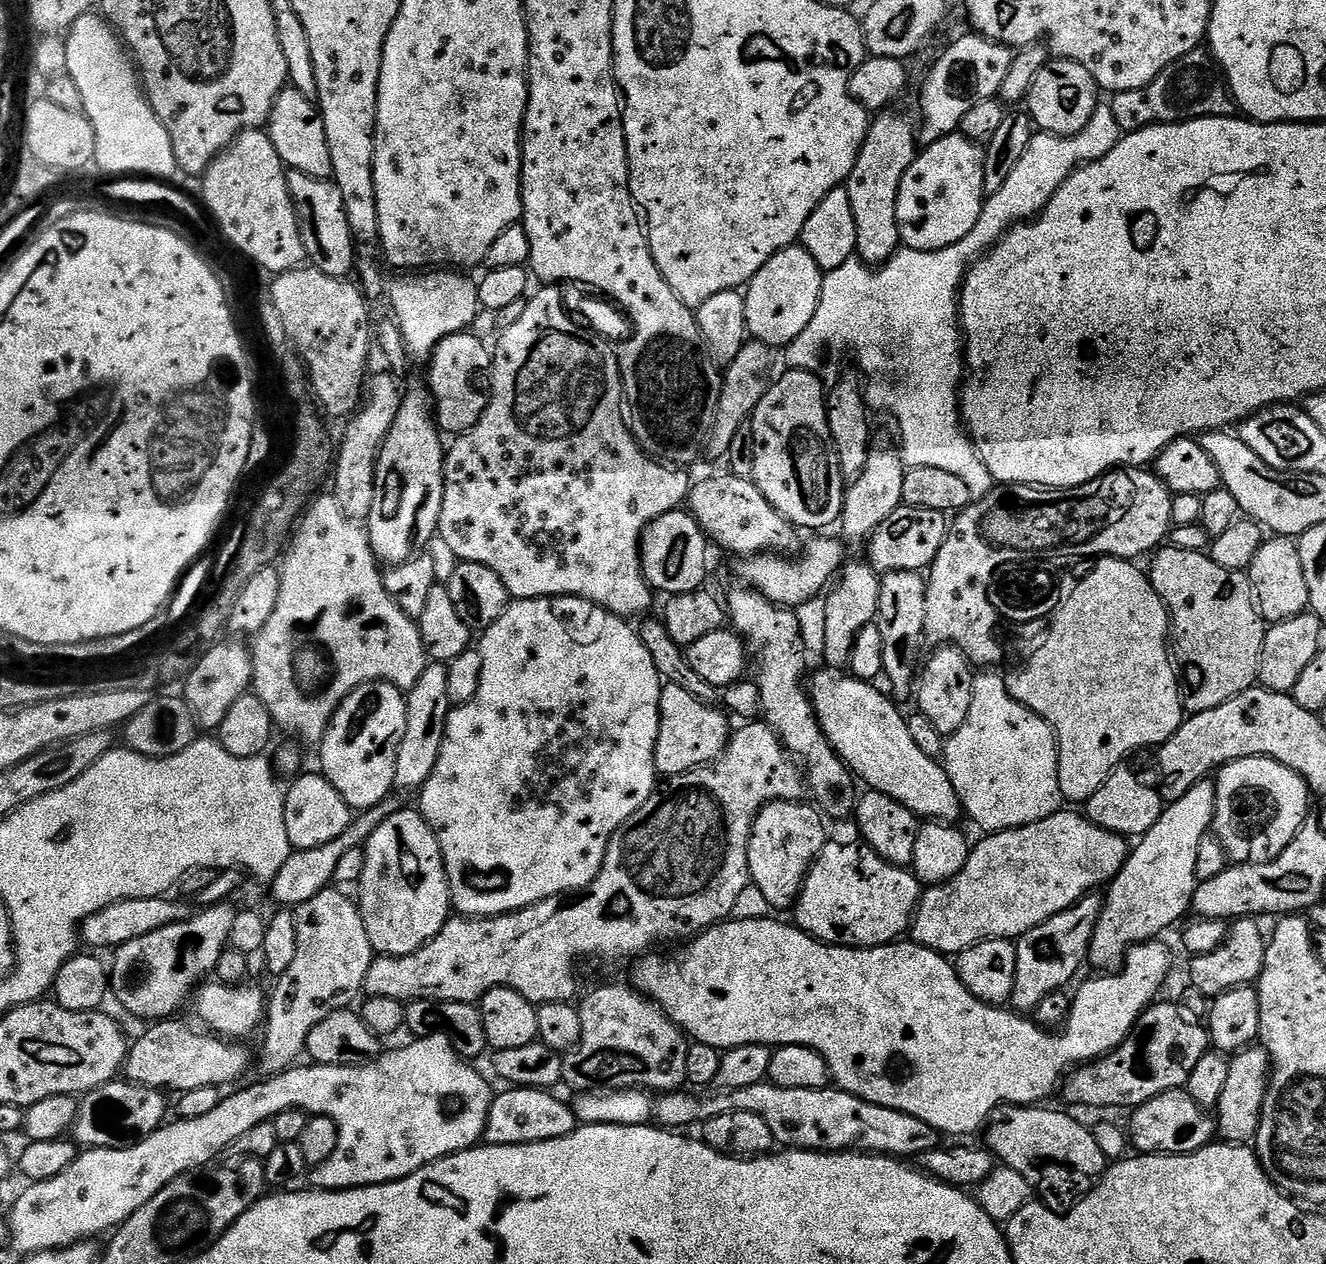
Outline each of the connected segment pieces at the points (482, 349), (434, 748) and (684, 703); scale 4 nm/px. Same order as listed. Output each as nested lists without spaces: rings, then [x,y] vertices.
[[[471,331],[459,332],[443,340],[433,350],[428,366],[426,384],[434,401],[434,419],[437,425],[445,433],[470,431],[480,421],[488,405],[492,370],[492,352],[489,345],[473,336]]]
[[[429,663],[428,668],[422,670],[422,678],[418,678],[418,682],[407,689],[406,734],[402,734],[402,746],[398,746],[398,762],[394,766],[396,788],[399,791],[419,793],[430,774],[434,774],[434,766],[438,766],[438,754],[442,754],[444,731],[450,711],[446,694],[447,673],[445,665]]]
[[[665,683],[660,690],[660,729],[656,743],[656,770],[661,777],[680,776],[719,760],[730,739],[729,717],[719,707],[694,698],[682,686]]]

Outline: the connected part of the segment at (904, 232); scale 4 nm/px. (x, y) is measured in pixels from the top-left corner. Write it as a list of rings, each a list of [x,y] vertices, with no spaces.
[[[959,134],[927,145],[906,170],[898,190],[898,230],[903,247],[919,252],[962,242],[984,209],[984,148]]]

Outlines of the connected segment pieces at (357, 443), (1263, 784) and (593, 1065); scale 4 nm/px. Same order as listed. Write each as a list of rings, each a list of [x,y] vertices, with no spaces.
[[[391,370],[383,371],[371,373],[366,384],[366,395],[358,411],[347,421],[348,429],[344,432],[344,441],[341,444],[339,441],[338,455],[334,460],[336,486],[332,489],[332,494],[347,517],[361,522],[368,518],[373,508],[376,493],[376,463],[380,457],[380,448],[390,434],[390,426],[394,426],[394,418],[404,401],[404,392],[396,381],[399,380],[397,373]]]
[[[1265,756],[1232,760],[1219,769],[1214,783],[1216,816],[1211,831],[1222,842],[1233,864],[1261,864],[1276,859],[1309,819],[1308,783],[1290,766],[1277,760]]]
[[[608,984],[605,988],[596,988],[584,1001],[579,1001],[582,1034],[576,1047],[564,1056],[562,1066],[562,1081],[573,1088],[573,1093],[643,1088],[659,1094],[675,1092],[685,1087],[689,1037],[653,1000],[637,992],[635,987],[625,984]]]

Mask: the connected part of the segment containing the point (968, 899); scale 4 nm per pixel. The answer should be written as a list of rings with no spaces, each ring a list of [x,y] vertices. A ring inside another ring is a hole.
[[[1061,810],[1042,822],[1030,826],[993,832],[971,845],[966,866],[946,884],[933,884],[921,895],[910,929],[915,943],[952,958],[983,940],[1015,941],[1034,926],[1042,926],[1054,914],[1062,914],[1070,906],[1112,883],[1112,879],[1128,861],[1127,839],[1089,820],[1087,815]]]

